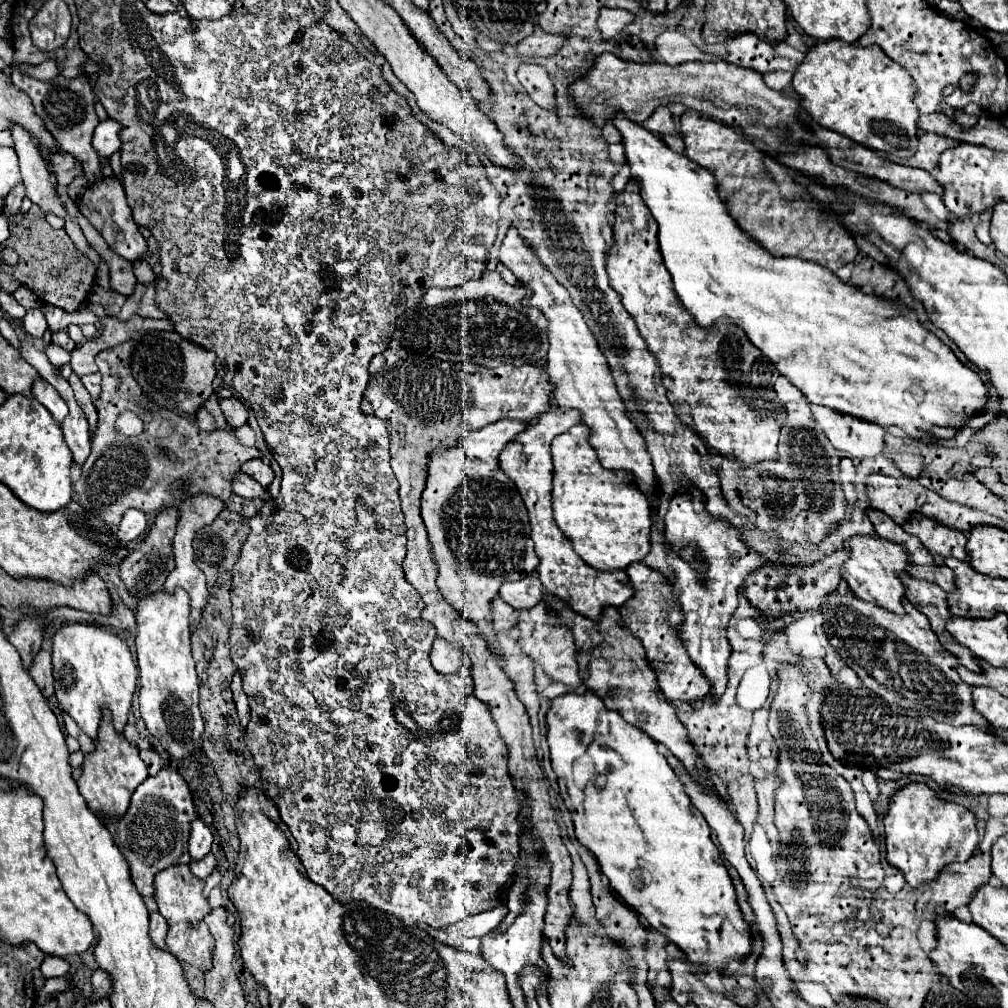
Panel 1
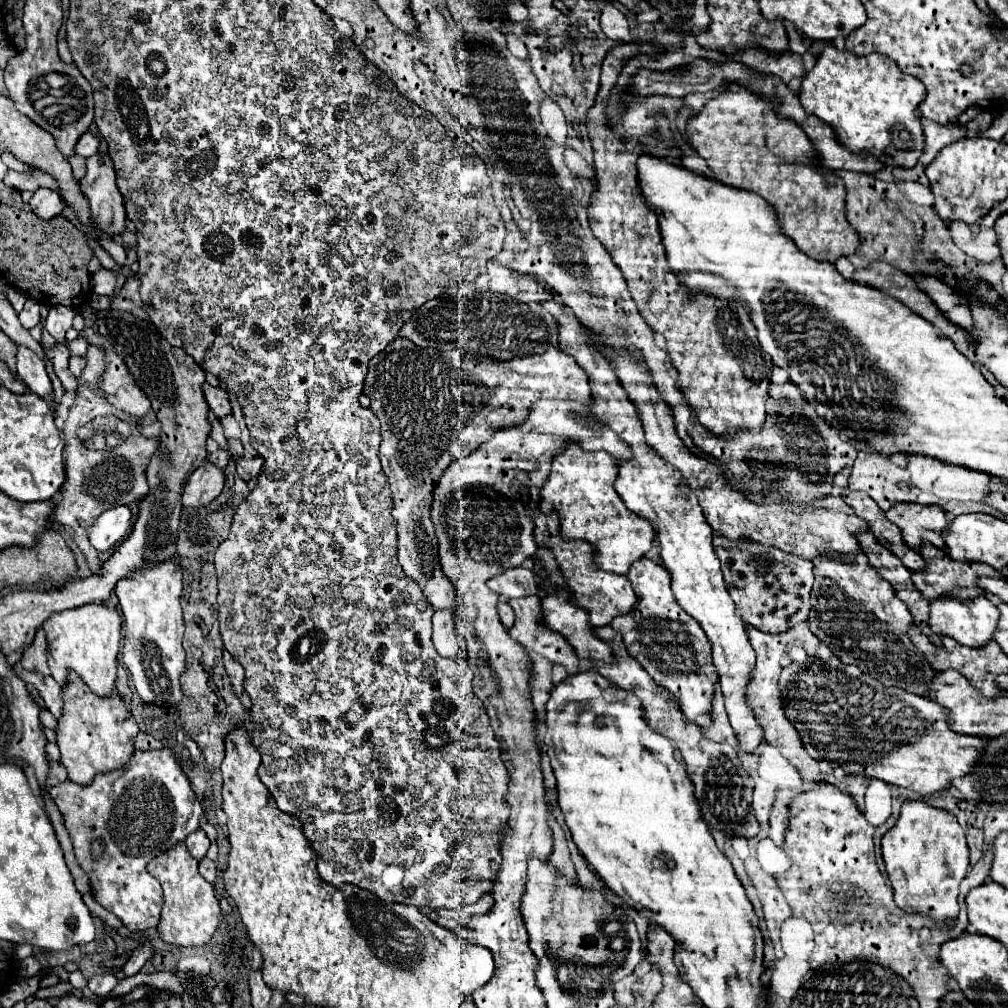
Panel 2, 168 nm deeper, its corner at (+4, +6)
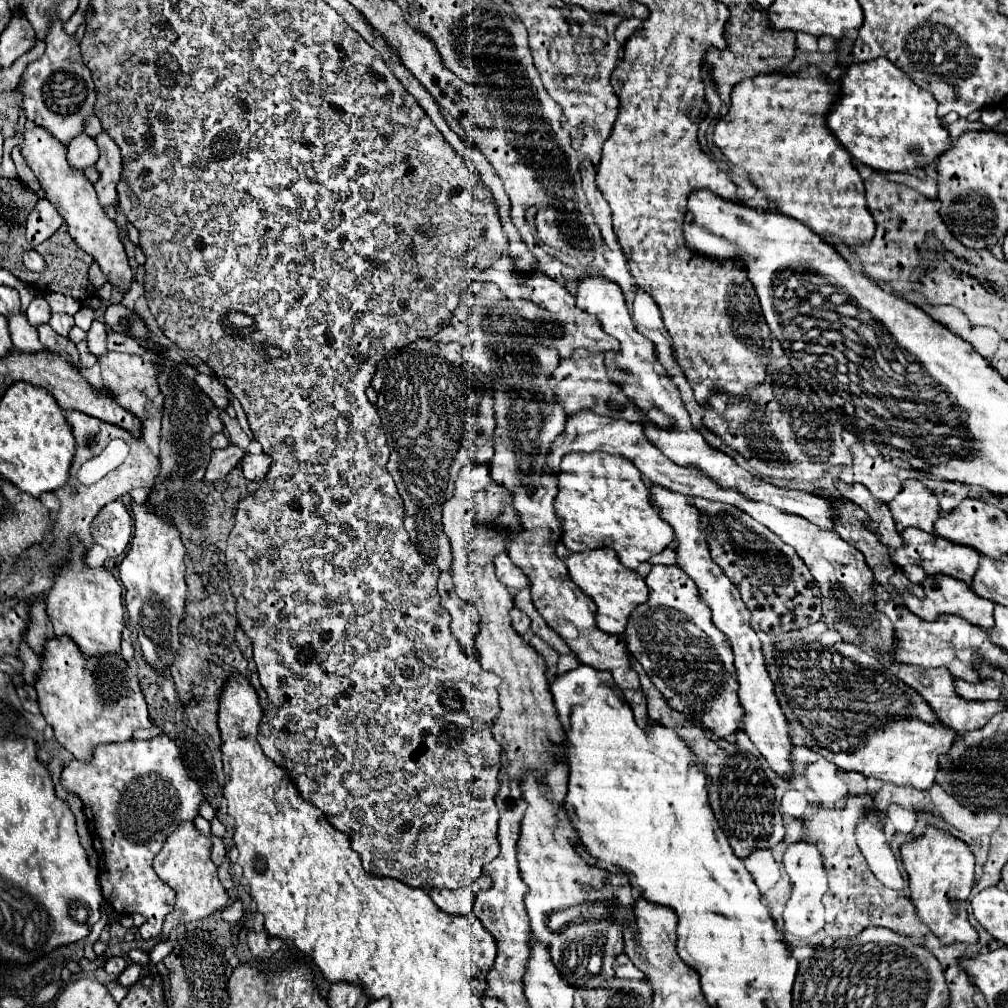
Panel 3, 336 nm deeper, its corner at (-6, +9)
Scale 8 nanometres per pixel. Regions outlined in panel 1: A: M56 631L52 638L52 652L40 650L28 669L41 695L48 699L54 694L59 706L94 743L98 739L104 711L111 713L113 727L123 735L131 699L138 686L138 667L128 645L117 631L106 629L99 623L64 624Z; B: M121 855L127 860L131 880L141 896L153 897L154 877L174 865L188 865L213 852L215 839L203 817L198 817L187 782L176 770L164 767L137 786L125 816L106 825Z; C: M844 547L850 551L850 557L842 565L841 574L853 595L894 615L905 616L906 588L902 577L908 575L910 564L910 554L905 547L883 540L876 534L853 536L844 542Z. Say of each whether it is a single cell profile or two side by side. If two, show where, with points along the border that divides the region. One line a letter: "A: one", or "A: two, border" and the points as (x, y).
A: two, border (52, 652), (52, 673), (54, 693)
B: two, border (197, 817), (189, 825), (187, 841), (187, 851), (192, 860)
C: one

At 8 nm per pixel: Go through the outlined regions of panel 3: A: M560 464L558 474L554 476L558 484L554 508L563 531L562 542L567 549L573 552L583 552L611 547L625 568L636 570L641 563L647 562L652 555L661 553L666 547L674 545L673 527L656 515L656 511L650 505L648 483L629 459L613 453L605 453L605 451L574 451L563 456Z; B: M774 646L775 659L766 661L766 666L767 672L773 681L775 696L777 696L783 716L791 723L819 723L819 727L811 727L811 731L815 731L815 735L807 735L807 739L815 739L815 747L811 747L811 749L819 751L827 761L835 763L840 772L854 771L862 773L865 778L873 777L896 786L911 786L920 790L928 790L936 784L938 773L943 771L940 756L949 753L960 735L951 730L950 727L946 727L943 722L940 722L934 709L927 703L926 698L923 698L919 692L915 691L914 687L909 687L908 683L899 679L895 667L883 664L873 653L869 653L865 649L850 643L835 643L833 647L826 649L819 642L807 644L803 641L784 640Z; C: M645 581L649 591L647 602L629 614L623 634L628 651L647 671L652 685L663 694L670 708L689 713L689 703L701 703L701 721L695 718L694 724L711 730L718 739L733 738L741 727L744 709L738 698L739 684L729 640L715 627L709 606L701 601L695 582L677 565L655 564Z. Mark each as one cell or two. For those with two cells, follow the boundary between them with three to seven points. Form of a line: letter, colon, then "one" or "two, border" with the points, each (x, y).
A: one
B: one
C: one

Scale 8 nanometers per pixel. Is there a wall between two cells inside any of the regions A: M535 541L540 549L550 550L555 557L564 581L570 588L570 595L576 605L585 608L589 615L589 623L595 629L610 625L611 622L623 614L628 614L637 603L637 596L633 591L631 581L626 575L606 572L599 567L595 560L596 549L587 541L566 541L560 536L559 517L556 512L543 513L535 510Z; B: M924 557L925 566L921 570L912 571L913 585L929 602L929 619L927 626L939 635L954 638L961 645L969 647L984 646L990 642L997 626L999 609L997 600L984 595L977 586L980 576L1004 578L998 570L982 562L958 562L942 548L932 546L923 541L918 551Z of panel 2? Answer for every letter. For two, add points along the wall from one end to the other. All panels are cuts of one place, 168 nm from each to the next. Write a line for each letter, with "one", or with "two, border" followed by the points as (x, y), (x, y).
A: one
B: two, border (983, 595), (976, 595), (965, 599), (957, 595), (945, 594), (930, 601)

